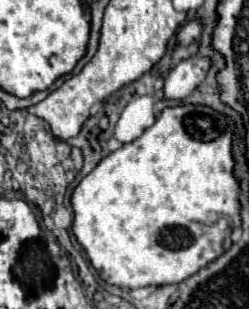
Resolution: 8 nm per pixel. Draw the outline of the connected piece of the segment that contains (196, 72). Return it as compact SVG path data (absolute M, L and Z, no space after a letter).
M198 54L176 64L164 78L164 96L170 100L182 100L190 96L196 90L196 86L206 78L210 64L210 58Z

